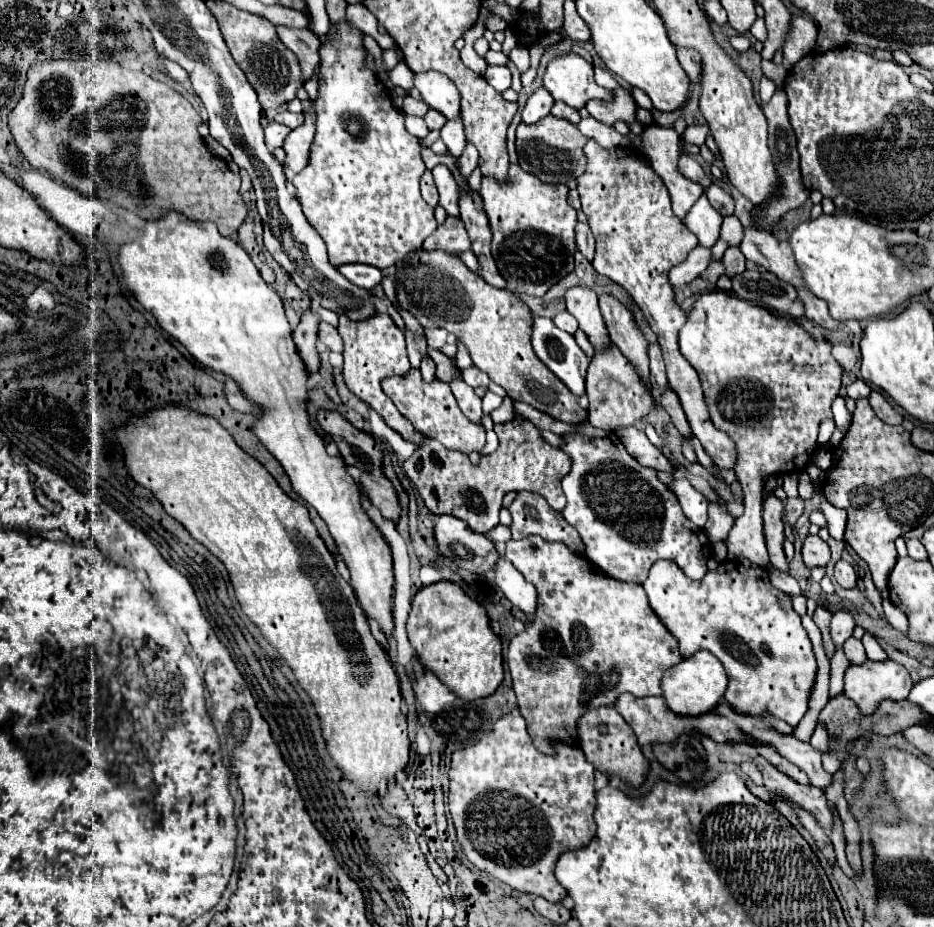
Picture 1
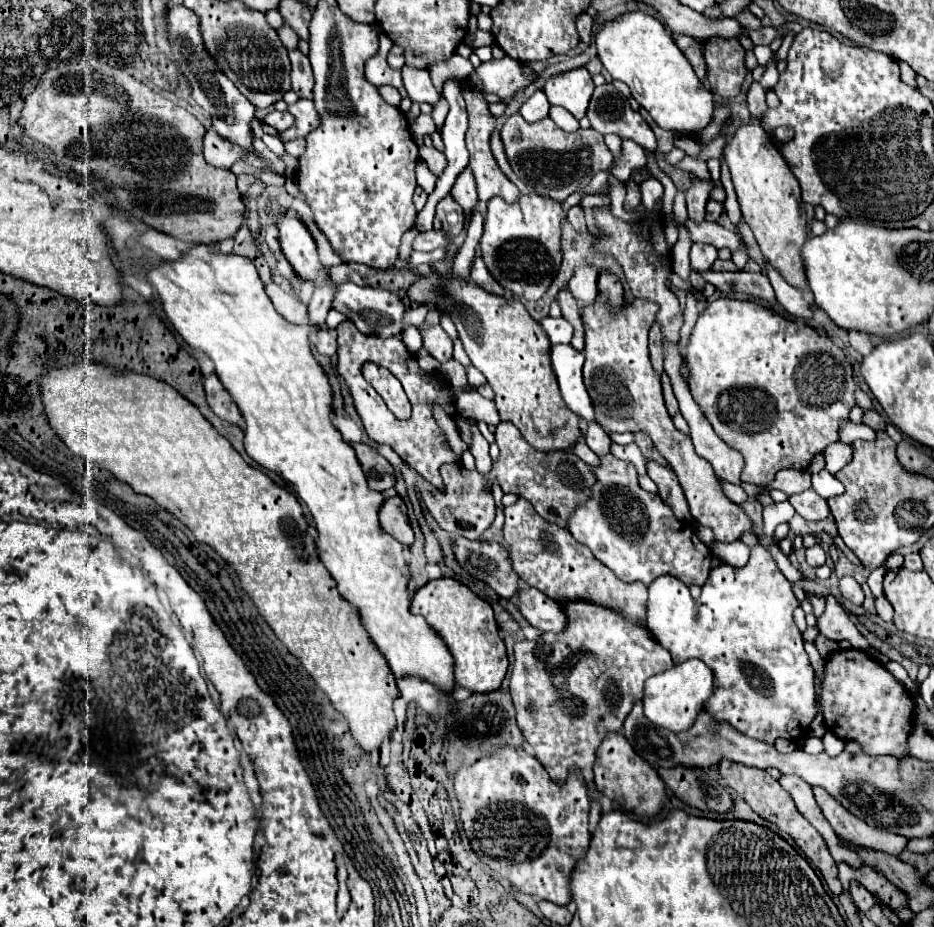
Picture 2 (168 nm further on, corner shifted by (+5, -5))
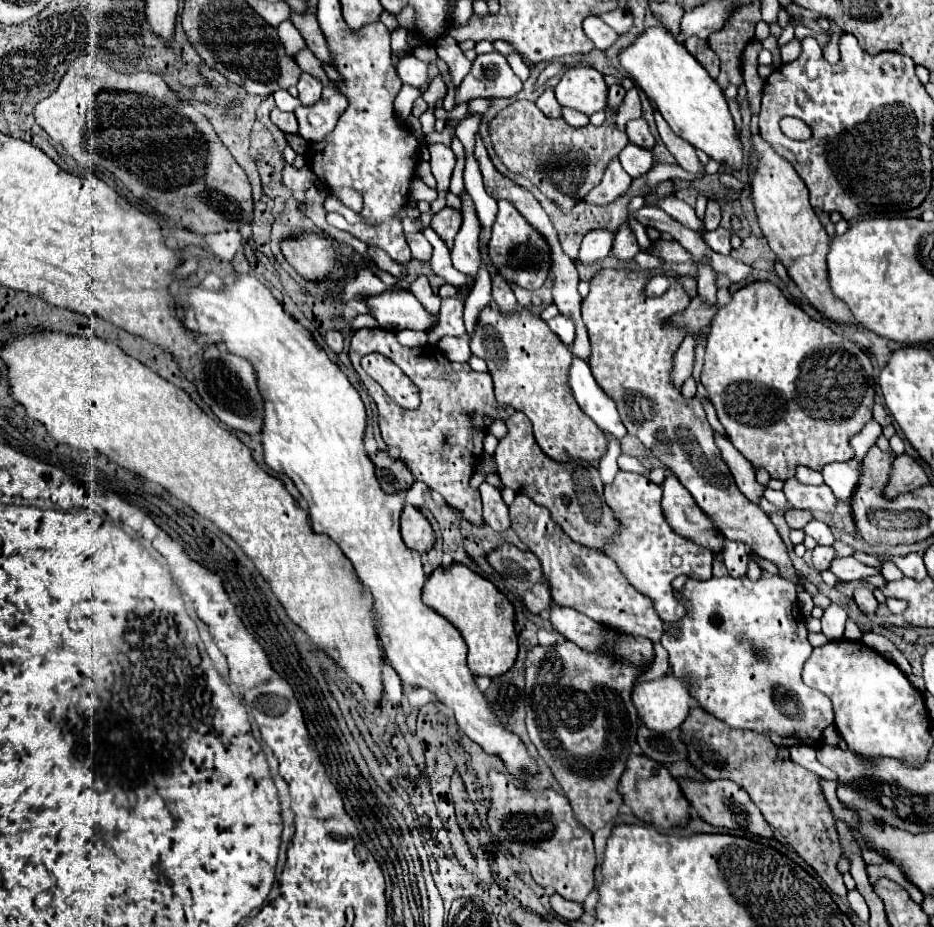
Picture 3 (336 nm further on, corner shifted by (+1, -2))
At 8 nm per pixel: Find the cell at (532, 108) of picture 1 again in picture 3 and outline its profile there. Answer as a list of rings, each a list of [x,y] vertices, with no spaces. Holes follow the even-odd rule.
[[[547,87],[547,89],[539,95],[539,99],[535,101],[535,105],[537,105],[539,111],[541,111],[543,115],[547,115],[547,117],[561,117],[561,105],[557,103],[555,93],[553,93],[551,87]]]

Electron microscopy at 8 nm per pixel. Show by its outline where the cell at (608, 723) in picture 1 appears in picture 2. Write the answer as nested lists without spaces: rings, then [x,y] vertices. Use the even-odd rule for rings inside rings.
[[[607,734],[607,738],[601,742],[597,750],[597,762],[593,766],[593,772],[597,790],[607,798],[611,798],[613,802],[617,802],[625,812],[645,818],[653,818],[661,812],[663,802],[667,798],[665,782],[659,778],[657,770],[631,748],[625,736]]]

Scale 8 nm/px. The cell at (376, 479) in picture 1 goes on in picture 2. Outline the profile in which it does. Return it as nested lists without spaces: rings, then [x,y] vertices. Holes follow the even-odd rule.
[[[399,496],[389,498],[389,500],[385,502],[385,506],[381,508],[379,520],[381,520],[383,530],[387,530],[387,532],[389,532],[395,540],[399,540],[403,546],[411,546],[411,544],[413,544],[415,534],[413,534],[411,524],[409,524],[407,506],[405,506],[405,502],[403,502]]]

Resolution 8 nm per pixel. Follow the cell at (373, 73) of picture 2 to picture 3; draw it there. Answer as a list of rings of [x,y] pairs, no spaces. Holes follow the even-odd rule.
[[[413,86],[403,87],[403,94],[398,94],[394,100],[395,114],[400,116],[401,120],[406,120],[411,114],[415,99],[421,96],[418,88]]]

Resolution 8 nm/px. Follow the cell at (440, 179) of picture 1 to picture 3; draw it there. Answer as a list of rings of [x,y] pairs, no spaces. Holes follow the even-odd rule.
[[[445,207],[439,213],[433,215],[431,227],[437,231],[437,235],[445,241],[447,247],[453,245],[453,239],[461,227],[461,211],[453,207]]]

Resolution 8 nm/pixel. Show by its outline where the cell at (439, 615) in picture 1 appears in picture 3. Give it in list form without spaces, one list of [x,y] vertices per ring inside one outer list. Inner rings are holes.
[[[453,563],[451,567],[435,569],[423,585],[423,603],[443,615],[461,633],[469,647],[467,665],[473,675],[501,677],[517,659],[517,633],[513,629],[513,605],[493,583],[469,571],[465,565]]]

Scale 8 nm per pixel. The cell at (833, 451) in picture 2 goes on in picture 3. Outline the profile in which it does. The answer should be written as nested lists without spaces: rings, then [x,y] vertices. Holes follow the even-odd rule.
[[[871,419],[871,421],[861,429],[861,433],[857,433],[855,439],[851,441],[855,459],[863,459],[863,457],[867,455],[867,451],[875,445],[875,441],[877,441],[879,435],[881,435],[881,427],[877,425],[875,419]]]

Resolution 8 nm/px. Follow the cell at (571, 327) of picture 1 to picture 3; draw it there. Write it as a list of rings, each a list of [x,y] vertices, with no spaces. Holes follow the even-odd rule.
[[[557,315],[557,317],[553,317],[553,319],[549,321],[549,327],[551,327],[551,331],[553,331],[565,345],[571,345],[571,343],[573,343],[573,339],[575,339],[575,327],[573,327],[571,319],[567,319],[567,317],[563,317],[563,315]]]

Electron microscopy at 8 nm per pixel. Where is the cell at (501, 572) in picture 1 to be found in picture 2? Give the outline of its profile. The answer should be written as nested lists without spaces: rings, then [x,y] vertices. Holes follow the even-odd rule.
[[[535,588],[519,590],[517,606],[529,624],[543,632],[563,632],[567,626],[563,606]]]

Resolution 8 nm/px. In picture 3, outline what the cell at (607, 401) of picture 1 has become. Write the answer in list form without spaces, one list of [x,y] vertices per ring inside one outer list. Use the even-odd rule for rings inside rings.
[[[601,269],[591,279],[591,291],[583,299],[581,311],[583,311],[583,323],[587,325],[589,339],[591,339],[589,367],[591,367],[593,377],[597,379],[597,383],[605,391],[605,395],[609,395],[615,401],[617,411],[619,411],[621,421],[627,427],[627,431],[631,435],[639,437],[643,441],[643,445],[649,447],[653,451],[653,455],[675,473],[675,477],[681,481],[681,485],[693,495],[695,503],[711,519],[713,527],[723,537],[727,537],[731,541],[741,541],[741,543],[749,545],[759,557],[773,561],[781,569],[781,577],[799,585],[799,577],[797,577],[799,573],[793,569],[781,537],[777,541],[777,531],[775,531],[769,515],[765,511],[761,511],[759,505],[745,499],[745,495],[741,495],[741,491],[737,491],[737,485],[733,483],[733,477],[731,477],[727,465],[723,463],[719,449],[713,443],[713,429],[705,419],[705,411],[703,411],[701,403],[697,399],[687,403],[681,397],[681,393],[677,389],[673,389],[673,385],[669,381],[671,359],[673,359],[673,353],[677,351],[679,343],[683,341],[683,333],[677,329],[665,331],[663,319],[671,317],[677,311],[683,311],[689,305],[687,293],[683,291],[681,285],[673,285],[661,297],[645,297],[643,295],[645,285],[647,285],[647,279],[631,269],[619,269],[619,271],[617,269]]]

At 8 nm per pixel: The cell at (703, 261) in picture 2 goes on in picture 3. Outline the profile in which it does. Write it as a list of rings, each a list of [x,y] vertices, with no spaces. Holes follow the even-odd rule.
[[[719,227],[719,229],[715,229],[715,231],[705,231],[705,233],[703,233],[705,243],[707,243],[713,251],[717,251],[717,253],[721,253],[721,255],[729,255],[729,251],[731,251],[729,237],[731,237],[731,231],[727,231],[727,229],[723,229],[723,227]]]

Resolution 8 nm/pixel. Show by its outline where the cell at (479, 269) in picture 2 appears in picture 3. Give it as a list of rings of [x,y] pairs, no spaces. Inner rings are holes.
[[[493,273],[491,275],[491,285],[493,285],[493,291],[491,291],[491,297],[493,301],[499,305],[501,313],[511,313],[517,309],[517,299],[509,287],[509,283],[499,275],[499,273]]]

